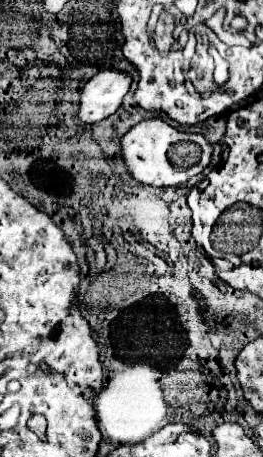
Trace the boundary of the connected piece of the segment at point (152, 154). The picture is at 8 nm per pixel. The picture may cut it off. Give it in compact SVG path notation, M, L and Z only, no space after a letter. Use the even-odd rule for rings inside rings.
M156 116L156 118L148 118L148 120L142 120L138 122L128 134L122 136L122 156L126 160L126 166L128 166L128 172L140 182L140 184L150 184L150 186L178 186L178 184L184 184L188 182L192 176L200 174L208 164L210 164L210 158L212 158L212 150L214 150L214 144L210 144L206 140L206 136L202 134L188 134L188 132L182 132L174 126L170 126L164 118ZM176 142L194 142L202 148L202 154L200 154L200 162L194 164L192 168L180 168L176 164L172 164L168 160L168 150L172 144Z

